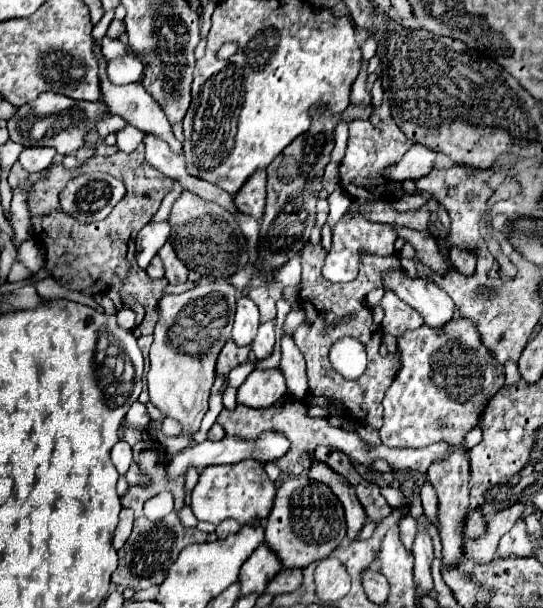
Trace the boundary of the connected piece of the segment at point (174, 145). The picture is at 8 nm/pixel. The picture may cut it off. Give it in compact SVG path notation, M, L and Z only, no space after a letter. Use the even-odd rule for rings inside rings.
M102 74L100 90L110 114L122 116L128 124L136 126L142 132L158 134L158 138L164 138L174 152L182 154L182 144L174 138L166 114L160 110L156 100L146 92L140 82L116 86L106 78L106 74Z

